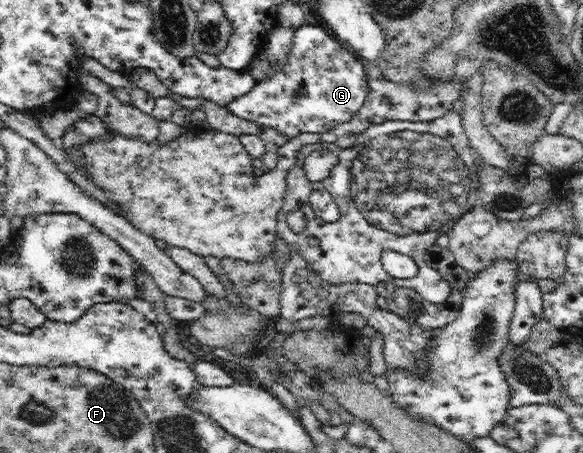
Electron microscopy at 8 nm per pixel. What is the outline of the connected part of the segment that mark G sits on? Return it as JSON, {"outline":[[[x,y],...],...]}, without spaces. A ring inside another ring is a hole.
{"outline":[[[304,24],[294,32],[287,63],[275,71],[271,77],[258,81],[248,94],[232,100],[226,109],[236,116],[256,121],[261,126],[273,128],[276,132],[283,134],[287,140],[292,140],[302,133],[320,135],[322,132],[328,132],[334,126],[348,122],[362,108],[362,104],[368,96],[370,78],[364,71],[364,66],[357,59],[358,56],[348,46],[344,46],[324,28]]]}

